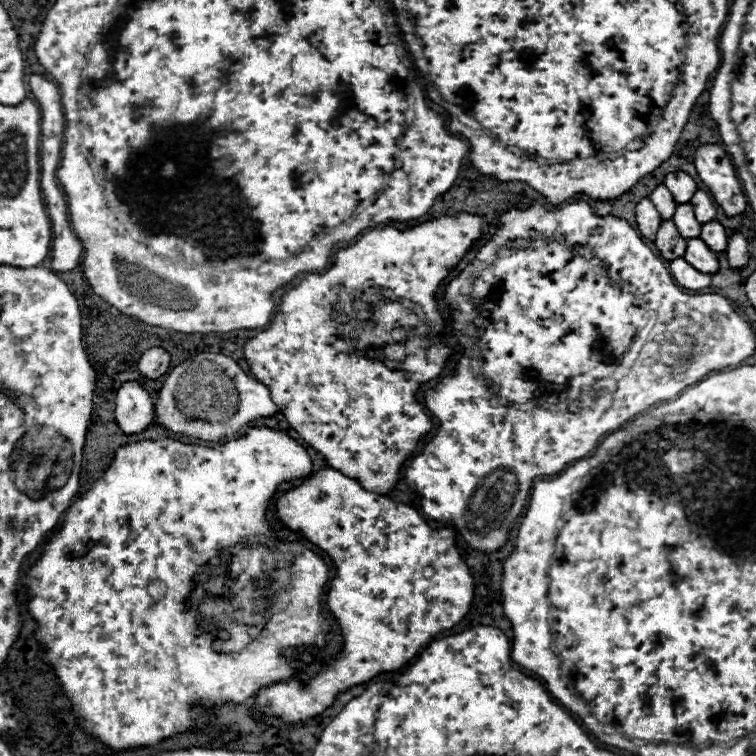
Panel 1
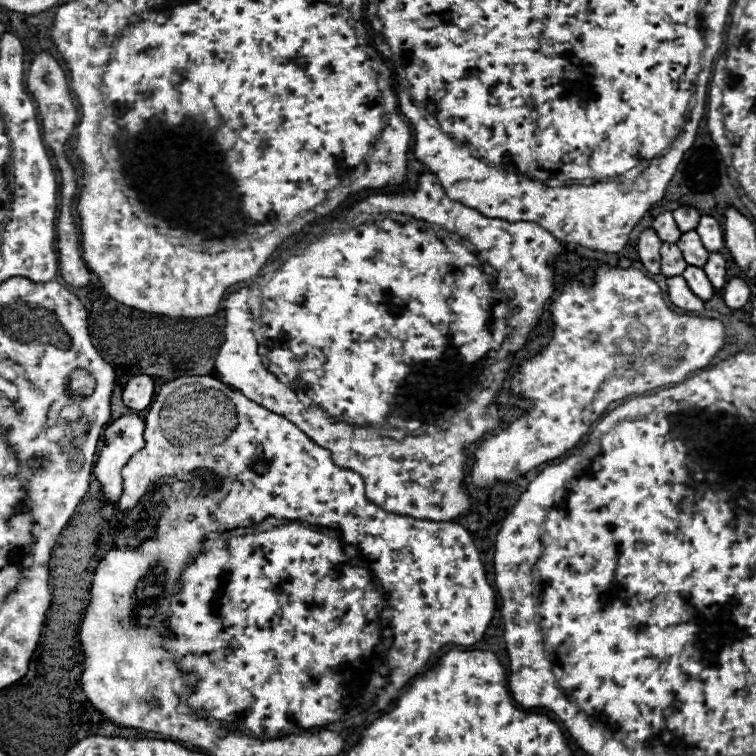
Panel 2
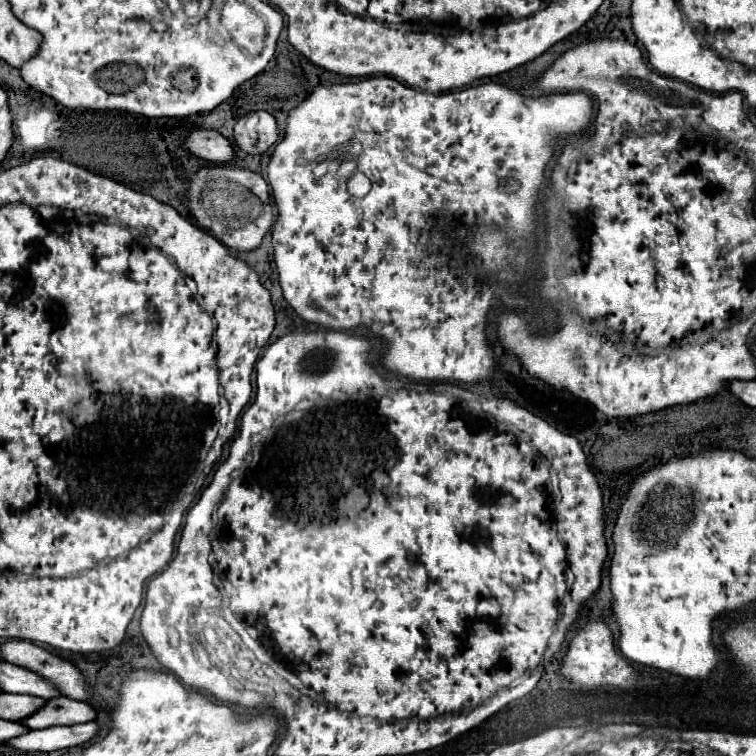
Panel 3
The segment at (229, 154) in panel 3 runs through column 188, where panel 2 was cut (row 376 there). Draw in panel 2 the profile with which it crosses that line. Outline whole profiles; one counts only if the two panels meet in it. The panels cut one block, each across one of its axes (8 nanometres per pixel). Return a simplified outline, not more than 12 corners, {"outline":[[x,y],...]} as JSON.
{"outline":[[132,376],[122,402],[146,410],[154,400],[154,378]]}

